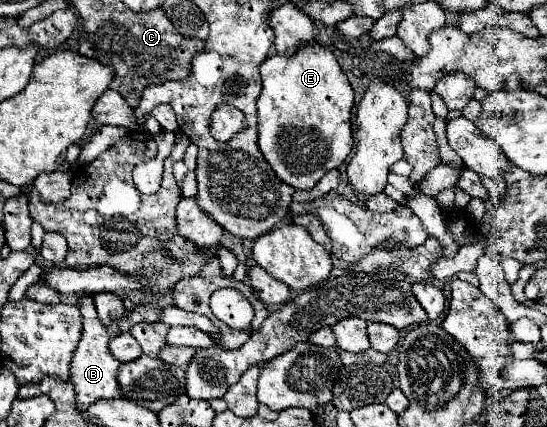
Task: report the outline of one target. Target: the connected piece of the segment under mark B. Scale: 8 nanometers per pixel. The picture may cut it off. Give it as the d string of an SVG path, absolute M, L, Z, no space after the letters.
M92 295L80 297L78 309L82 315L82 337L76 345L74 357L70 361L70 379L72 379L72 385L76 389L76 407L80 411L86 411L88 405L92 405L94 401L120 397L120 385L116 383L116 371L120 367L120 361L116 357L112 357L112 353L108 351L108 333L96 315Z

